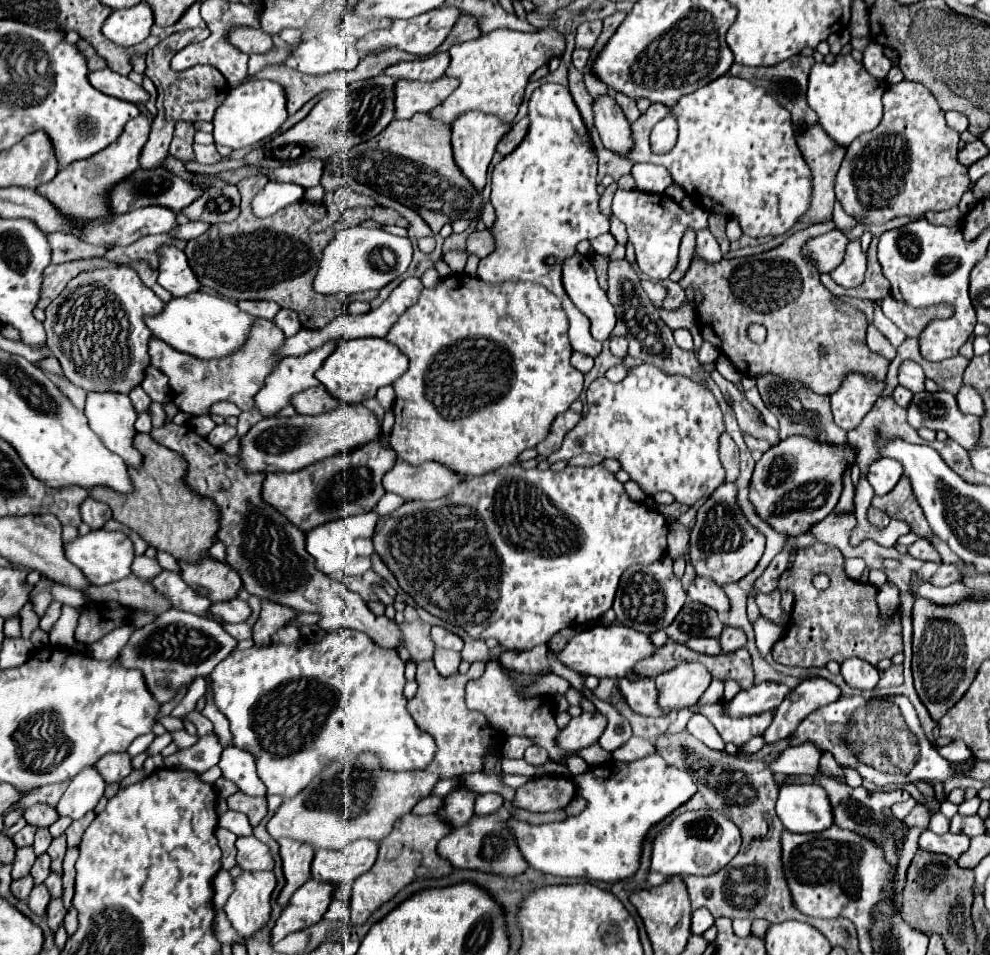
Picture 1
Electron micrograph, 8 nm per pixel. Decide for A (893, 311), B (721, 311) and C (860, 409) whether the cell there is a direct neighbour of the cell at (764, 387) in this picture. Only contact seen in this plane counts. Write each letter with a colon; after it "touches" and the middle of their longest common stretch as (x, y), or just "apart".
A: apart
B: touches (794, 380)
C: touches (833, 417)

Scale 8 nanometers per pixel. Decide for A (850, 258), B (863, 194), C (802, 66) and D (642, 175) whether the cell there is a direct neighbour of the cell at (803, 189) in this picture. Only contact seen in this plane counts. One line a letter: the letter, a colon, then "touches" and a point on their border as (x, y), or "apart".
A: apart
B: apart
C: touches (769, 92)
D: touches (657, 164)

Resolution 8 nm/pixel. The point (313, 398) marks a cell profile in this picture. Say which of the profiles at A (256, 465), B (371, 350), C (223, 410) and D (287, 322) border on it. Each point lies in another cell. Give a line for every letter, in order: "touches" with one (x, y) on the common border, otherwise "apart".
A: touches (319, 413)
B: touches (329, 393)
C: apart
D: apart

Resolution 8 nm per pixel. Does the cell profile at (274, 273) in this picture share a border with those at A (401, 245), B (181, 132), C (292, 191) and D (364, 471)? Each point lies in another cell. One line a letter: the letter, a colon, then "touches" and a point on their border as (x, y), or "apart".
A: touches (316, 274)
B: apart
C: touches (275, 211)
D: apart

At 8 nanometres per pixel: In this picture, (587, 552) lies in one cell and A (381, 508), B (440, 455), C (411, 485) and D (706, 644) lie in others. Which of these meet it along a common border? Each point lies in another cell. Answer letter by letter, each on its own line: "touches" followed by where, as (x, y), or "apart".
A: touches (393, 511)
B: touches (488, 472)
C: touches (432, 499)
D: apart

